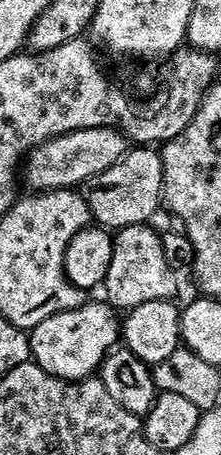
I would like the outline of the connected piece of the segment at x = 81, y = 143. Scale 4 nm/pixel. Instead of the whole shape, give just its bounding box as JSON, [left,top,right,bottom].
[22,129,130,191]

